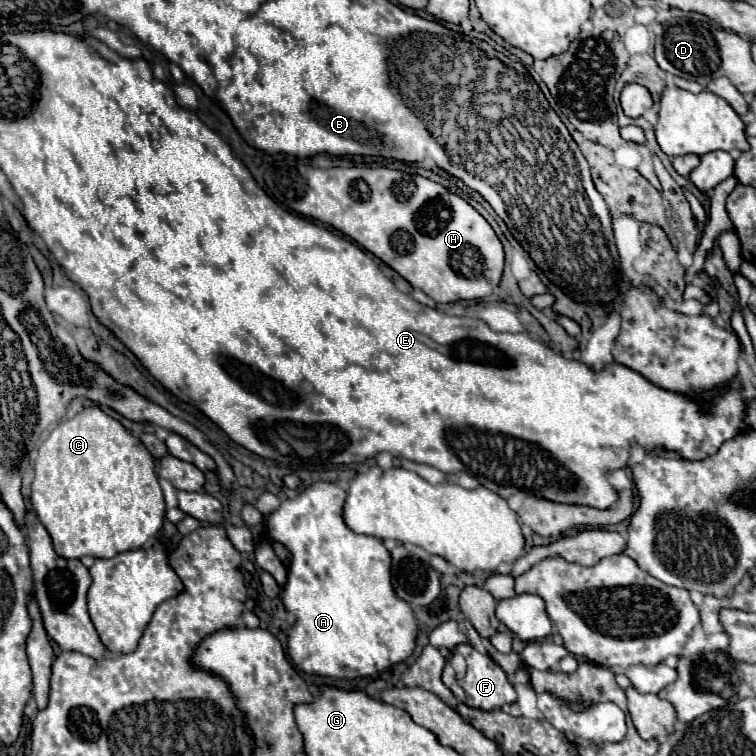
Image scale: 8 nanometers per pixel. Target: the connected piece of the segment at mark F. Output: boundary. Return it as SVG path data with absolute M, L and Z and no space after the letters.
M458 645L456 647L456 653L464 655L466 657L466 663L468 663L468 673L462 681L456 679L454 675L454 669L452 665L448 663L444 667L444 675L442 675L442 681L444 685L468 707L474 707L474 709L482 709L482 711L494 711L494 709L500 709L502 705L510 705L516 701L516 691L514 687L508 683L506 679L506 673L502 671L502 667L498 663L494 663L488 655L482 655L480 651L476 651L472 645Z

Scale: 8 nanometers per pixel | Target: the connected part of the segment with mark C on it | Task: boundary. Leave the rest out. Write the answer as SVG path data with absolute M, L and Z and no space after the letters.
M86 407L76 417L54 423L38 447L38 457L34 461L34 481L32 481L32 507L48 529L54 549L64 559L80 559L84 555L92 557L114 557L116 553L128 549L140 549L150 537L154 537L166 515L164 495L154 471L154 459L136 439L130 435L120 421L106 415L100 407Z

